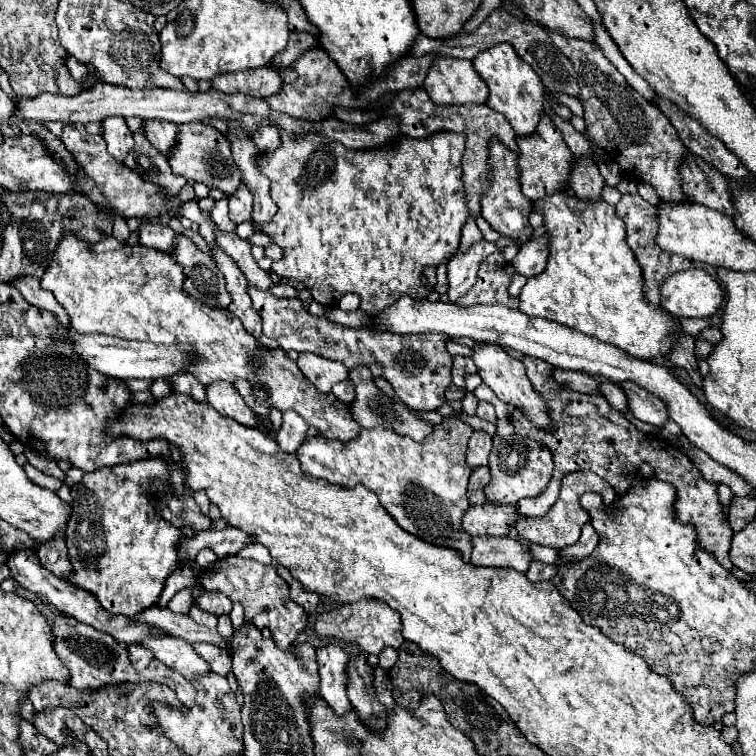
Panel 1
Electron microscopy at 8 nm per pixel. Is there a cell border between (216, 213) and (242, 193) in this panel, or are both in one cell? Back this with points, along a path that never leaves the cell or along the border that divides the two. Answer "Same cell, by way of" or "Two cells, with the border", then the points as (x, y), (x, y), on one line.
Two cells, with the border (227, 197), (229, 218), (236, 225)

